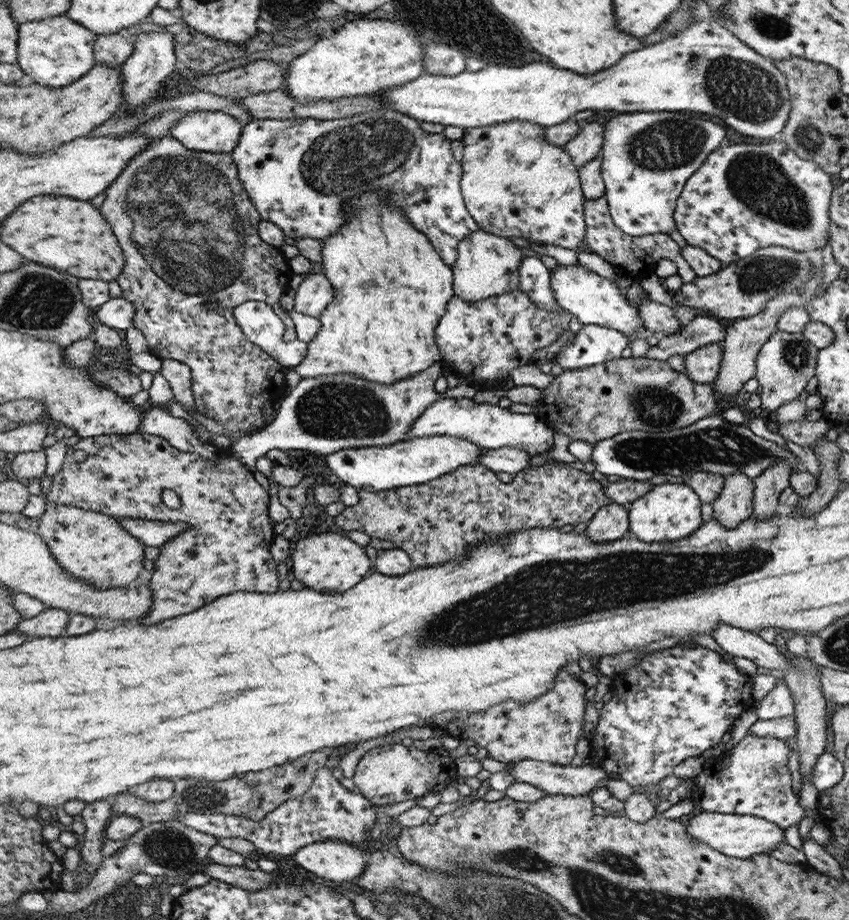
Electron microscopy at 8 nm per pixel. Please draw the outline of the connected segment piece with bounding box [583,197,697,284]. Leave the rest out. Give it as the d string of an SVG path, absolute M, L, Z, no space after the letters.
M605 197L600 199L585 199L584 216L586 232L583 238L584 248L589 252L596 253L600 258L607 260L611 265L623 274L630 276L650 276L655 273L655 266L661 260L671 260L677 266L677 274L688 284L697 276L694 270L681 253L681 247L670 237L669 233L656 233L654 235L646 235L641 237L633 237L621 228L618 228L609 213L609 204Z

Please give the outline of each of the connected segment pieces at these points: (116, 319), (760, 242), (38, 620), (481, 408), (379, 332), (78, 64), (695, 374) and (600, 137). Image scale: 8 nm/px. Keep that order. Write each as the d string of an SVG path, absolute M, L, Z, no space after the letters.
M112 297L108 302L96 308L95 318L109 328L126 330L133 327L136 308L132 302L124 297Z
M777 139L772 144L730 142L713 151L685 182L673 219L688 245L706 249L710 256L727 265L766 247L781 246L807 252L826 246L831 224L830 194L833 194L830 174L814 161L799 157L785 141Z
M49 608L32 618L22 618L17 630L28 641L42 637L54 637L64 634L68 624L68 613L56 608Z
M444 398L430 405L416 420L409 432L409 440L436 435L455 436L471 440L483 449L518 447L534 456L553 447L554 434L554 430L534 413L512 413L499 406L476 404L472 399Z
M378 189L376 191L366 190L363 193L354 195L347 202L347 208L351 208L351 215L342 224L341 230L337 234L329 236L328 239L321 241L321 264L324 267L324 276L327 276L331 281L335 291L333 302L319 316L321 332L314 337L314 340L307 344L306 358L304 358L304 361L299 366L289 368L289 370L296 371L302 379L314 378L320 375L354 374L380 384L392 384L396 383L397 380L408 379L412 375L420 375L423 371L433 367L434 364L442 364L445 356L443 356L441 346L439 346L439 342L437 341L437 328L442 316L447 311L449 300L455 294L453 288L453 269L442 260L441 256L438 256L438 251L433 247L429 237L407 219L404 210L400 209L398 205L389 203L387 192L384 189Z
M66 14L21 24L19 36L18 66L36 84L52 88L66 87L88 74L96 64L94 44L97 35Z
M708 344L684 356L685 375L698 383L713 383L721 373L722 345Z
M586 123L578 136L563 145L579 168L600 154L604 142L604 128L602 124Z

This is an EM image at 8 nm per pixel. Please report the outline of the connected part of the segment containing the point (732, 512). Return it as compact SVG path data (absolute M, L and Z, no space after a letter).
M734 474L723 479L724 490L712 503L713 518L731 529L753 514L755 482L744 474Z

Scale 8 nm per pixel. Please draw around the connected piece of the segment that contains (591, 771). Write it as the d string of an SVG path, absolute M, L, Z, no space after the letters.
M534 759L508 763L509 773L518 782L544 790L546 795L582 796L592 794L599 780L606 779L607 772L598 765L578 767L555 765Z

